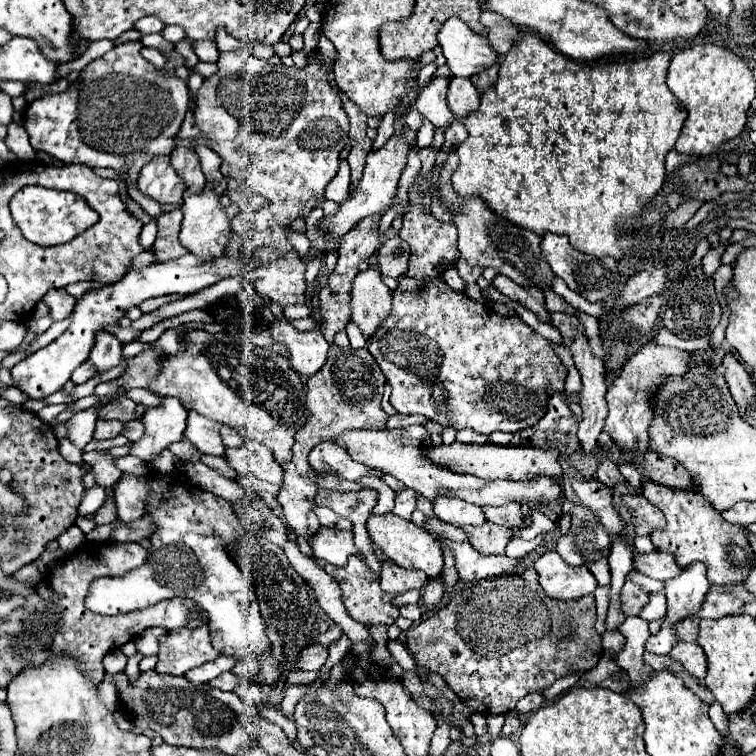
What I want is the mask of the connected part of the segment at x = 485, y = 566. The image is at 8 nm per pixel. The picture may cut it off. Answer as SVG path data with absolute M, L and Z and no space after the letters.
M445 540L447 548L451 548L455 558L455 568L459 574L459 580L473 582L473 580L485 580L501 574L515 572L519 560L511 560L507 556L481 556L469 542L451 542Z

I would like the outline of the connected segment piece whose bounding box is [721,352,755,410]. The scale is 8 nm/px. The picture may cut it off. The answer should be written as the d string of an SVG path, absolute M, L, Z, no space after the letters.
M727 352L723 356L723 376L727 380L727 386L729 386L729 392L733 396L733 400L737 402L739 410L743 408L749 408L755 404L755 388L753 388L753 380L751 376L747 374L747 370L743 368L743 364L735 358L735 354Z

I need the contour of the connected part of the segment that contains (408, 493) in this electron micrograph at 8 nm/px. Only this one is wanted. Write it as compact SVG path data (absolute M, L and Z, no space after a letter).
M409 488L397 492L393 514L401 516L401 518L411 518L411 514L413 514L413 510L415 510L415 500L417 500L417 492L413 492L413 490L409 490Z

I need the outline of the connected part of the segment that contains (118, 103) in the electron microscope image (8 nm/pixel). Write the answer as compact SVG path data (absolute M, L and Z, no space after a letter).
M127 42L127 44L115 46L115 48L113 48L111 52L107 52L103 58L97 58L97 60L89 62L89 64L81 70L79 78L77 78L75 82L71 82L65 92L41 96L41 98L33 100L31 104L27 104L27 108L25 108L25 112L23 112L23 124L25 124L25 130L27 130L27 134L29 134L29 142L31 142L33 150L35 150L35 152L45 152L47 156L57 158L57 160L61 160L61 162L83 162L83 164L87 164L87 166L111 168L111 170L119 172L119 176L121 176L127 184L137 184L137 176L139 176L141 168L143 168L145 164L149 164L153 156L157 156L157 154L169 156L171 150L173 150L173 146L175 146L173 136L179 132L179 126L181 126L181 122L183 122L183 118L185 118L185 114L187 114L187 110L189 110L187 82L181 80L181 78L177 78L177 76L161 76L161 74L155 70L155 66L149 64L149 62L141 56L141 48L143 48L141 42Z

